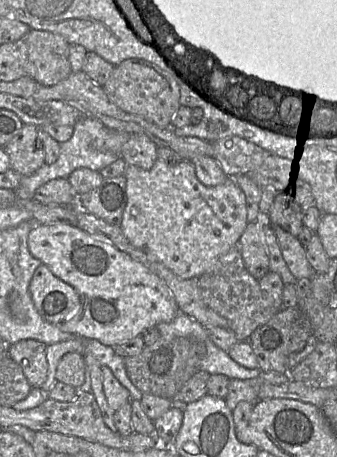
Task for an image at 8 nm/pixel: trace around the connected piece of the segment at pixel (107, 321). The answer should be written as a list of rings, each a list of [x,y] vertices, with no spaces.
[[[66,223],[35,224],[28,236],[30,253],[51,272],[70,284],[80,295],[80,309],[57,326],[82,339],[94,339],[114,347],[139,336],[146,329],[172,321],[180,309],[166,284],[142,263],[111,244],[99,241],[78,227]]]

